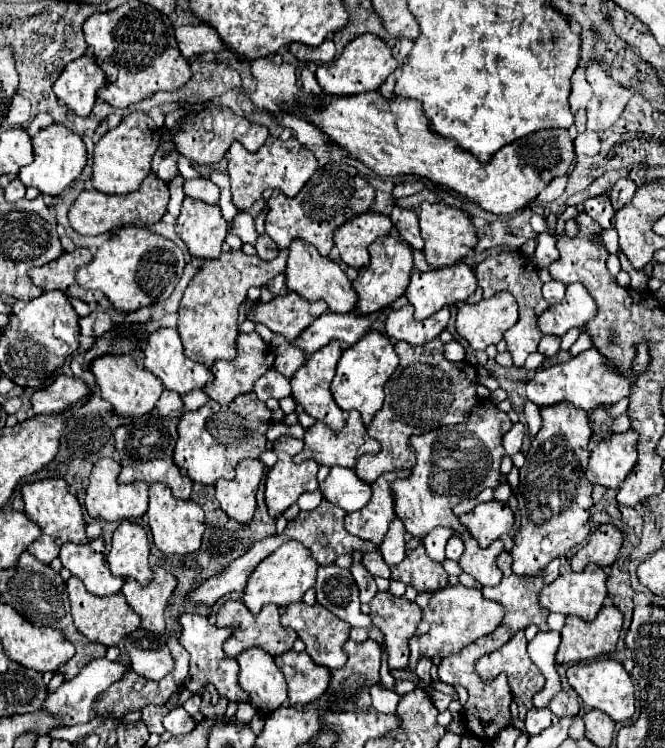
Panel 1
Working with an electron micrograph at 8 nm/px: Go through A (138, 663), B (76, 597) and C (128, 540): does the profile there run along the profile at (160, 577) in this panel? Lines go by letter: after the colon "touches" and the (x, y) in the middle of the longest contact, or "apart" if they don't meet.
A: touches (151, 631)
B: touches (131, 608)
C: touches (142, 583)

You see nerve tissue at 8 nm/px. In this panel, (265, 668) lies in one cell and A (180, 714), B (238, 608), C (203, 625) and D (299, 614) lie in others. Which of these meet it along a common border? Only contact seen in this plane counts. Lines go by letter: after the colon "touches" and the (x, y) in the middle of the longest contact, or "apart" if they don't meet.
A: apart
B: touches (255, 646)
C: touches (238, 683)
D: apart

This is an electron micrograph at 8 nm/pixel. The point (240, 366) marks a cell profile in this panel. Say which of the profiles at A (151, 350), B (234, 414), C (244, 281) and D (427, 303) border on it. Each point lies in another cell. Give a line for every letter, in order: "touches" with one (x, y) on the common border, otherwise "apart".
A: touches (212, 379)
B: touches (231, 400)
C: touches (232, 357)
D: apart

